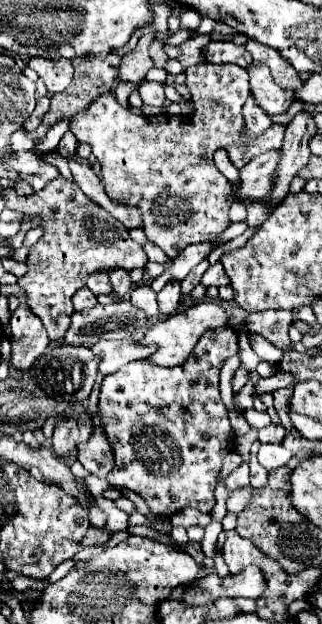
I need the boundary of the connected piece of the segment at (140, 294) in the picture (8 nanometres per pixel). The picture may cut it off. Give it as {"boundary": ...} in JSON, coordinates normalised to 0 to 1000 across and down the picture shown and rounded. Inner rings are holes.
{"boundary":[[[438,457],[407,466],[407,486],[444,498],[457,498],[466,510],[488,508],[494,495],[488,495],[488,479],[481,470],[460,457]]]}

